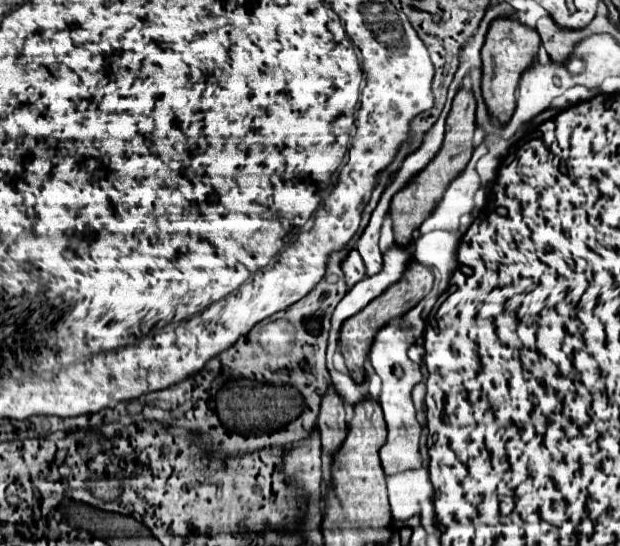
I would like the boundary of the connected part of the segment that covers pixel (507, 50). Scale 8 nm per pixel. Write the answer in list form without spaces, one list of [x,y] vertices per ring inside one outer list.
[[[513,16],[495,18],[495,22],[491,24],[485,46],[481,50],[481,58],[483,58],[481,90],[483,90],[483,98],[487,102],[489,112],[499,122],[509,120],[511,114],[515,112],[515,88],[519,84],[519,76],[535,60],[539,44],[541,44],[541,38],[539,38],[537,28],[525,26]]]

